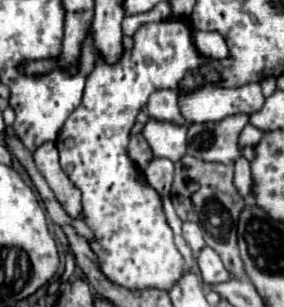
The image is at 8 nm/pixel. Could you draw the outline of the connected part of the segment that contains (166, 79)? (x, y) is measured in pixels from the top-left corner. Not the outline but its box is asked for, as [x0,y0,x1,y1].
[57,17,265,291]

